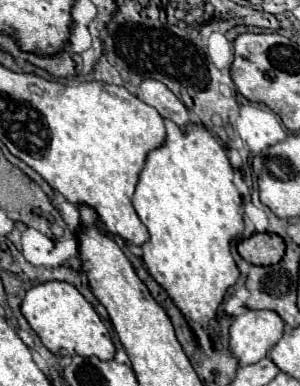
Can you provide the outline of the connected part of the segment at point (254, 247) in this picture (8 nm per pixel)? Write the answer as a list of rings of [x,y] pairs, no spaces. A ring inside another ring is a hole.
[[[254,233],[238,243],[238,253],[252,265],[274,265],[284,257],[284,241],[272,233]]]

